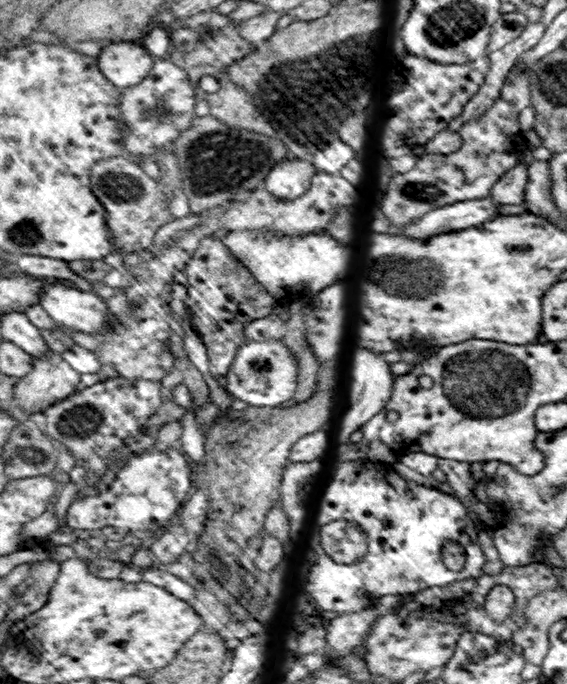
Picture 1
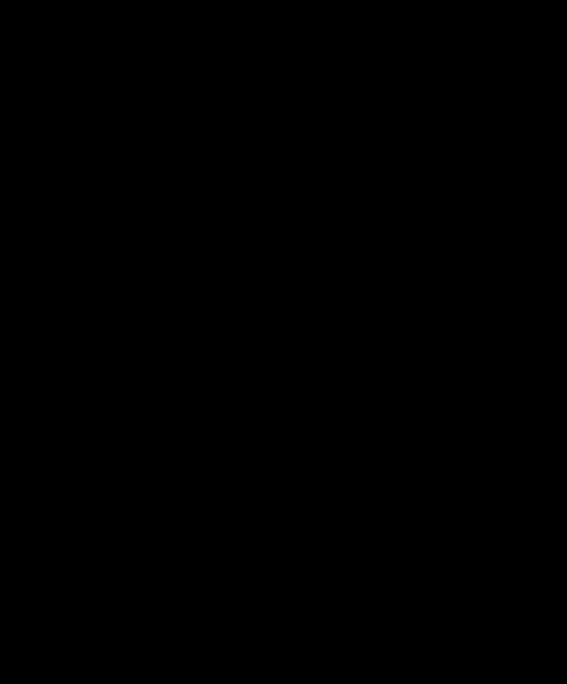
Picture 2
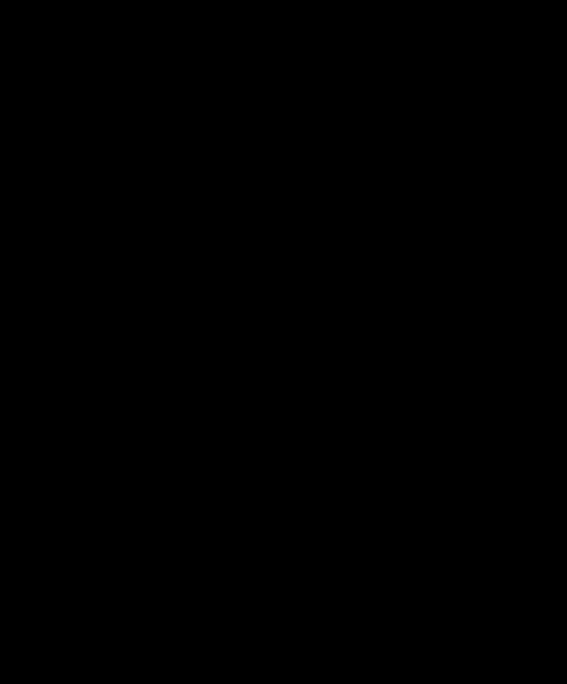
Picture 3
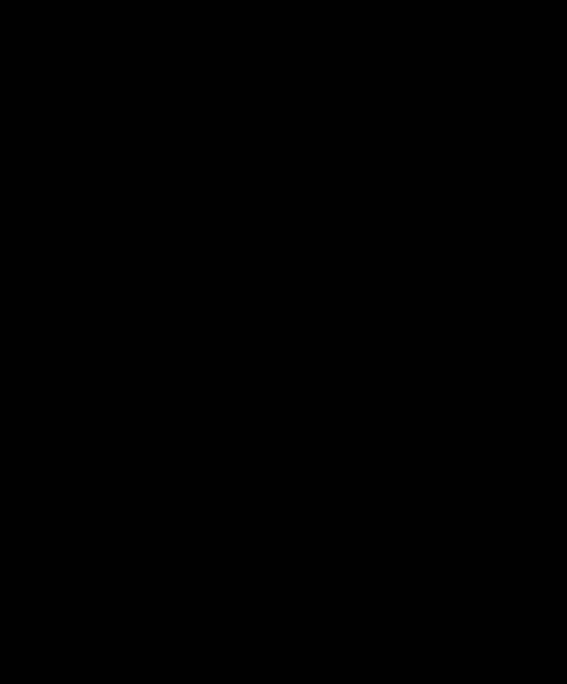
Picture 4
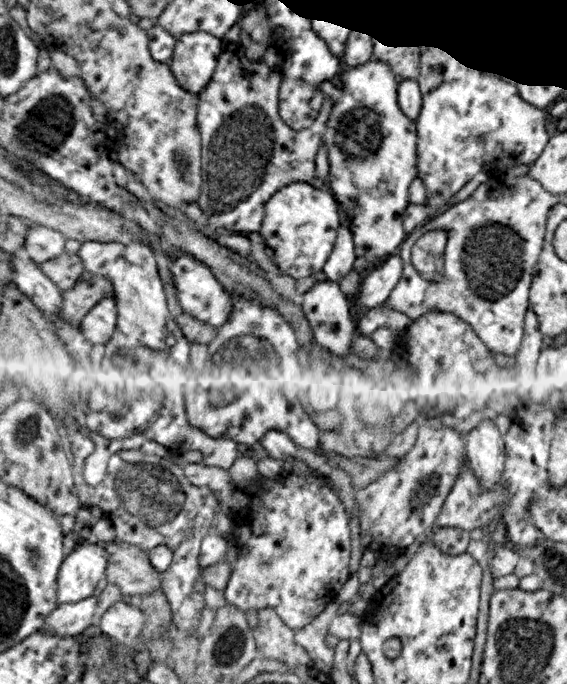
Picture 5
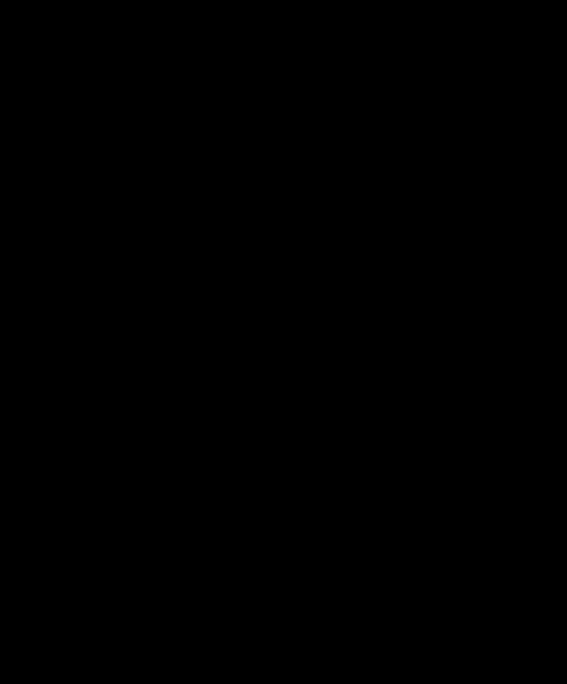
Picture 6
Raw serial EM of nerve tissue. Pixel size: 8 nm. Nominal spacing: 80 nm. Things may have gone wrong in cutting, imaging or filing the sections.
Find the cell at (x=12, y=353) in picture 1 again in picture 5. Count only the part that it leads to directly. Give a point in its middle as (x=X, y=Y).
(x=122, y=622)

